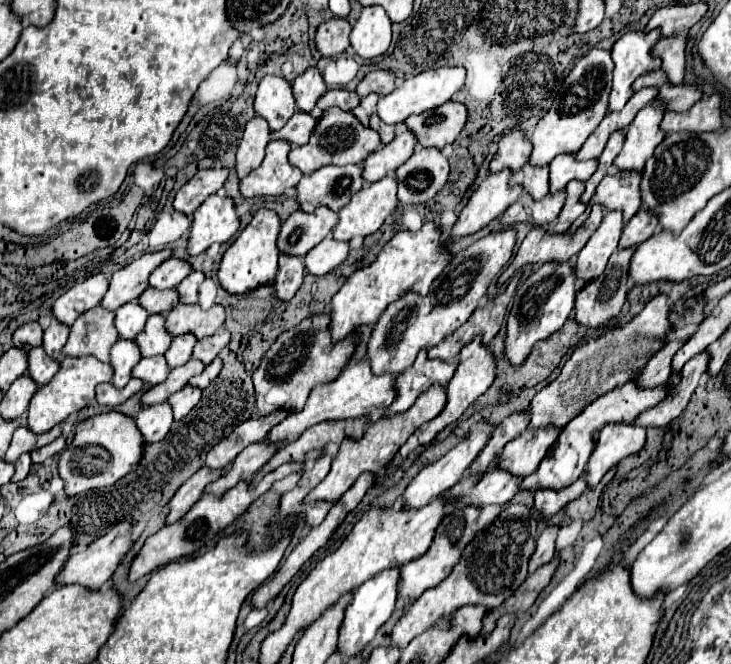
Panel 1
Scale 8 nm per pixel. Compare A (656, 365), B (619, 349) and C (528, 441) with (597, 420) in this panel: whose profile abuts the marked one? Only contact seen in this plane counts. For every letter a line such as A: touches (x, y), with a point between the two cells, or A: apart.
A: touches (652, 386)
B: touches (595, 400)
C: touches (543, 458)

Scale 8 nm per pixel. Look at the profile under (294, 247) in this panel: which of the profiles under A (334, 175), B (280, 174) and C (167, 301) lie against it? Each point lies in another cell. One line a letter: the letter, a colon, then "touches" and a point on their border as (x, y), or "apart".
A: touches (317, 207)
B: apart
C: apart

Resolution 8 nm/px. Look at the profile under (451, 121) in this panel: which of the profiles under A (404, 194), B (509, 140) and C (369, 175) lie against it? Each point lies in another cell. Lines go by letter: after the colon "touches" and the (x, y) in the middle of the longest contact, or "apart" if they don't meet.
A: touches (429, 148)
B: apart
C: touches (411, 133)

